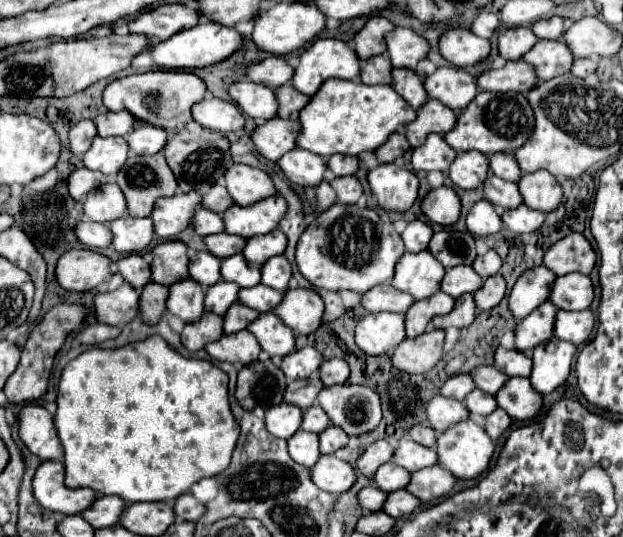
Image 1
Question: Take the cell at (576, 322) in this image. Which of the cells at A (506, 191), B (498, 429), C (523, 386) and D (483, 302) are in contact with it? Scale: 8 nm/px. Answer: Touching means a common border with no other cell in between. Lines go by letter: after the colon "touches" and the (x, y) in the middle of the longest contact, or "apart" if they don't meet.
A: apart
B: apart
C: apart
D: apart

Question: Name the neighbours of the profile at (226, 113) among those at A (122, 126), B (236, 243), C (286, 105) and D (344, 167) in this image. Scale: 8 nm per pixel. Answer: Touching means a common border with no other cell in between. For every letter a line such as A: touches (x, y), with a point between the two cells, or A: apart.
A: apart
B: apart
C: apart
D: apart

